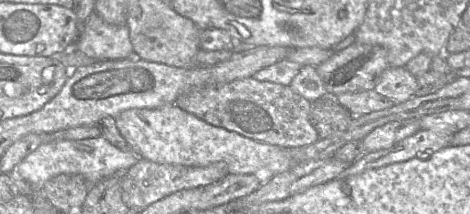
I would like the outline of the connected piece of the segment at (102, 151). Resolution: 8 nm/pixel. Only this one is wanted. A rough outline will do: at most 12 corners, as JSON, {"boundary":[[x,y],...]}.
{"boundary":[[102,136],[42,142],[16,172],[41,191],[59,174],[91,187],[139,159]]}

